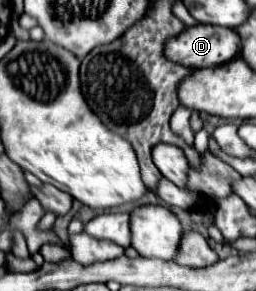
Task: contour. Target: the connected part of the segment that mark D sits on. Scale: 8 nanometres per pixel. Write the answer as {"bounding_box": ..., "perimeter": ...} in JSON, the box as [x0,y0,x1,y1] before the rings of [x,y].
{"bounding_box":[164,24,240,68],"perimeter":[[[196,24],[170,38],[164,56],[186,68],[220,66],[240,54],[240,38],[230,28]]]}

